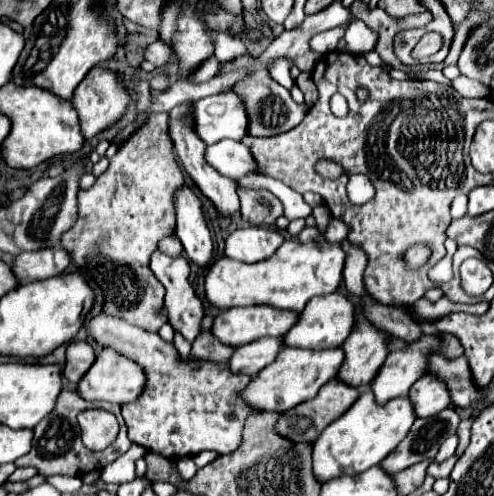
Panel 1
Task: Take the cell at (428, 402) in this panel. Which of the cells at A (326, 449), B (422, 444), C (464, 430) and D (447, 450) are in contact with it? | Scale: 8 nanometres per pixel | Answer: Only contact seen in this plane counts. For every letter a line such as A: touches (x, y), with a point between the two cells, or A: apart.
A: touches (412, 406)
B: touches (434, 414)
C: apart
D: apart

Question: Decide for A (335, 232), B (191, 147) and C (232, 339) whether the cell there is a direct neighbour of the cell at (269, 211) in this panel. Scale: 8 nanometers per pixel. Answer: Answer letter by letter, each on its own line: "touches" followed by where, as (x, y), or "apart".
A: apart
B: touches (239, 199)
C: apart

